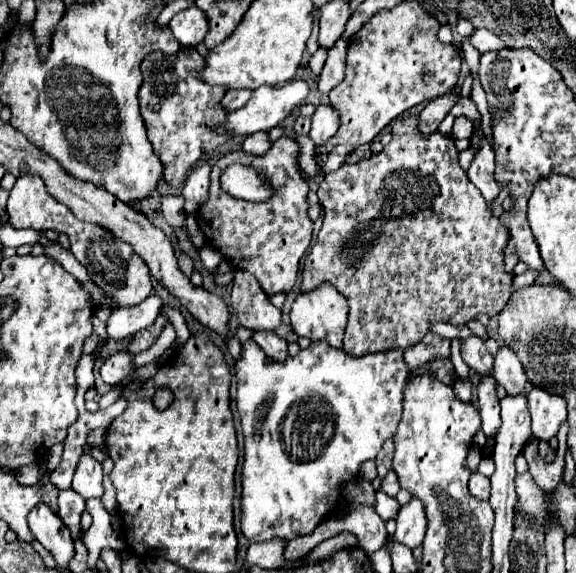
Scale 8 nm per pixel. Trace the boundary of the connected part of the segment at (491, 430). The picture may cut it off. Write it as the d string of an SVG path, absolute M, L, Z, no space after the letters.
M488 372L488 380L480 380L476 386L478 410L482 420L482 430L488 438L496 436L500 428L500 400L496 396L496 378Z

